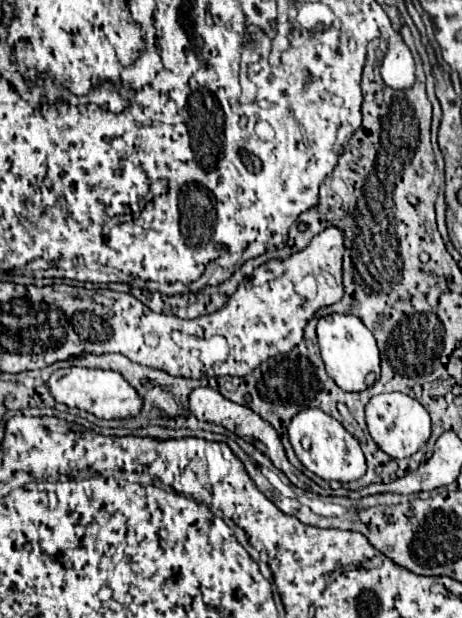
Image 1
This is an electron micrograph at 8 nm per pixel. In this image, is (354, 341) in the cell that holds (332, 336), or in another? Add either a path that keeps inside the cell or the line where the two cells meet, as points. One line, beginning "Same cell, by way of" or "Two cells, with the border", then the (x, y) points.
Same cell, by way of (328, 339)

